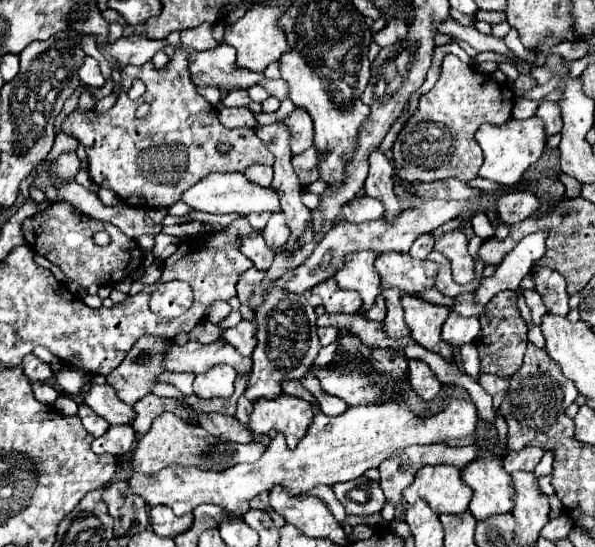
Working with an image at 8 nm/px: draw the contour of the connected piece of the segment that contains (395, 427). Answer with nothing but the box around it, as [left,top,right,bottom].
[129,400,477,516]

